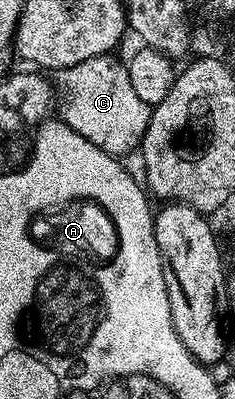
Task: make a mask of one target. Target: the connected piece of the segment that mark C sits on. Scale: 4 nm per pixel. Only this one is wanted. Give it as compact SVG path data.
M113 55L97 56L77 63L76 66L61 69L59 87L64 90L64 113L62 119L70 129L76 130L81 137L92 142L93 145L100 146L102 150L111 156L119 158L124 154L134 151L141 145L143 134L145 134L150 121L152 111L151 105L144 103L136 95L136 90L132 87L131 78L128 76L126 64L123 61L114 59Z

